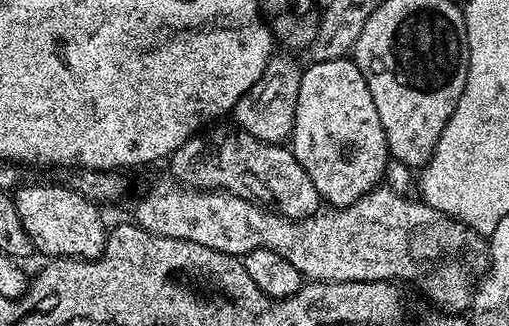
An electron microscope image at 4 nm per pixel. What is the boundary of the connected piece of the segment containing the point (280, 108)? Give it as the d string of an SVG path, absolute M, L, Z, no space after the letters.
M275 56L265 66L260 80L237 101L231 110L231 119L239 129L266 143L281 145L292 135L295 126L296 101L299 100L303 63Z

